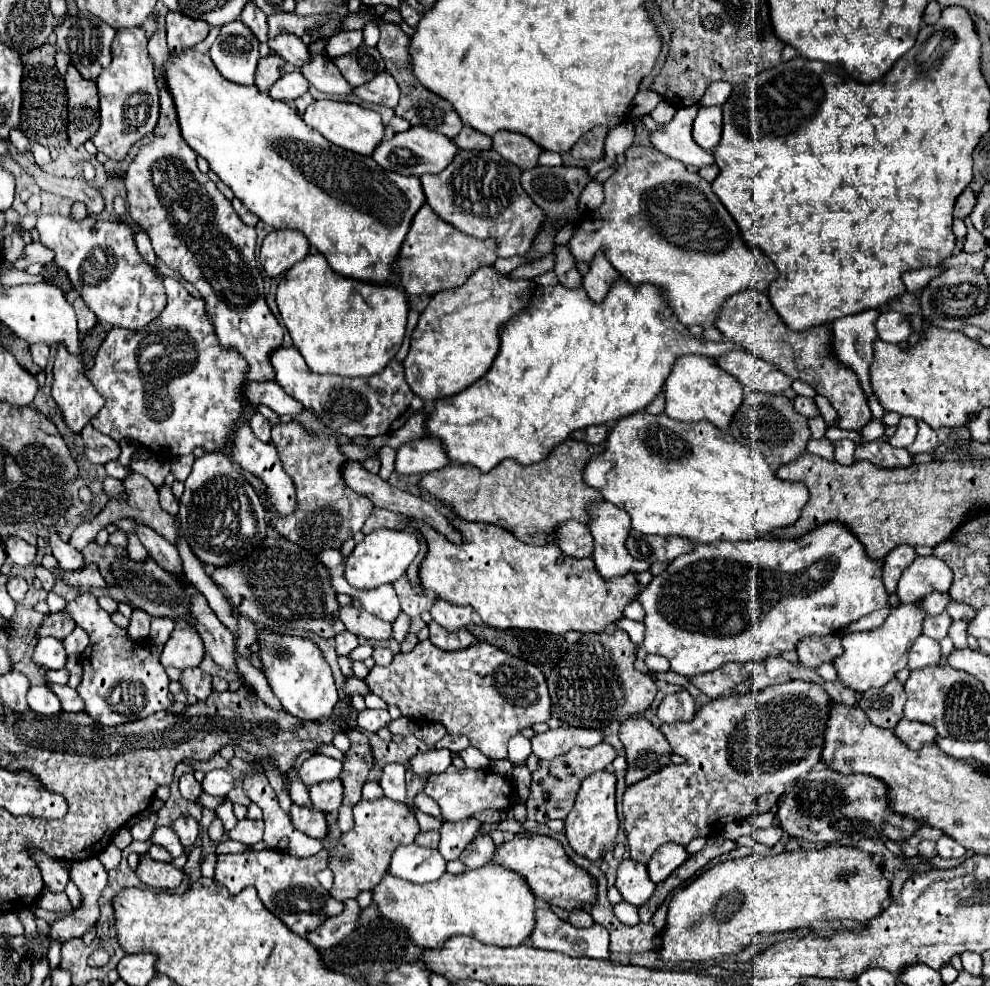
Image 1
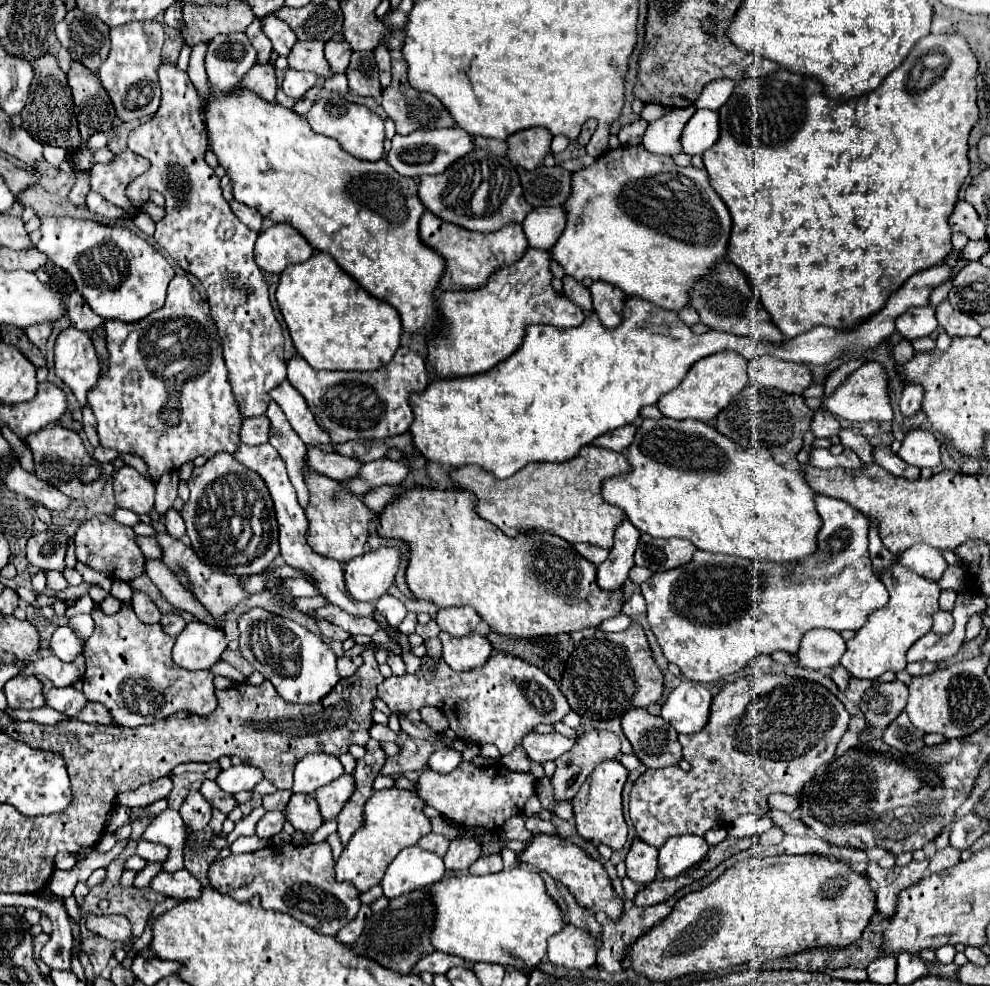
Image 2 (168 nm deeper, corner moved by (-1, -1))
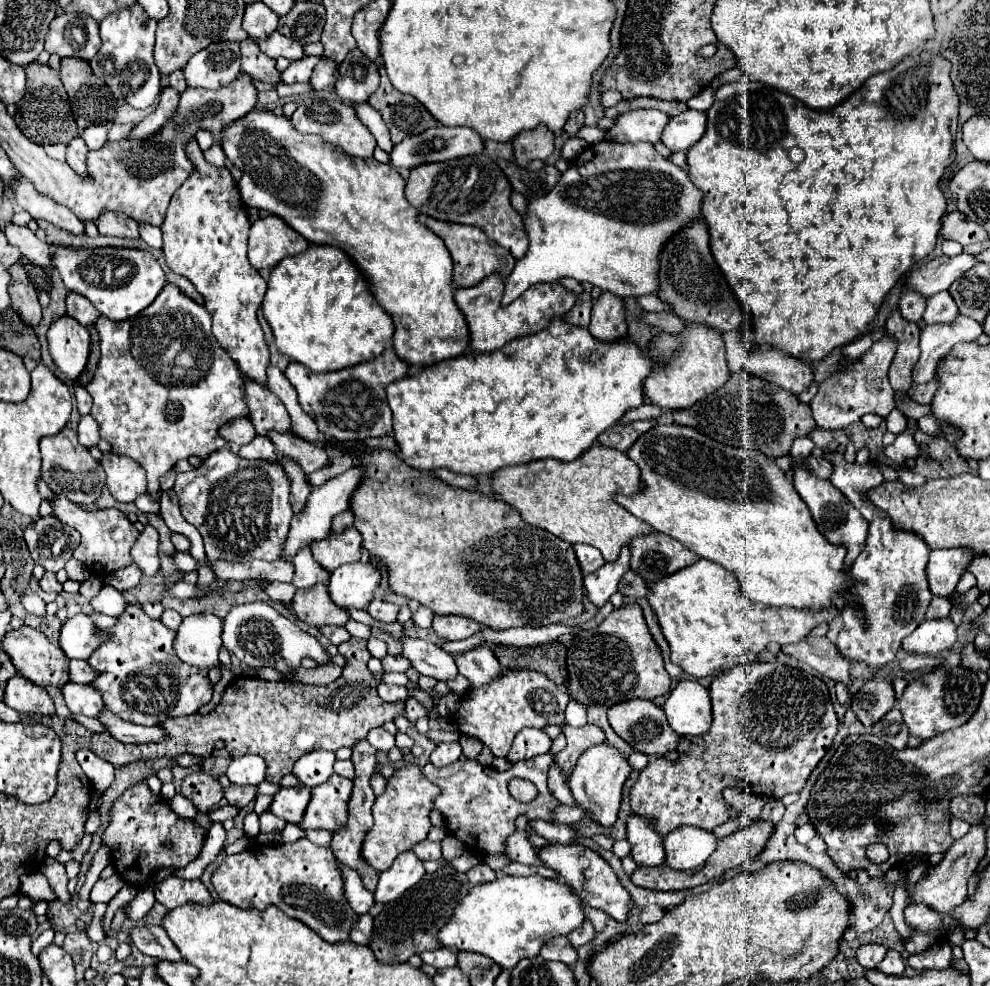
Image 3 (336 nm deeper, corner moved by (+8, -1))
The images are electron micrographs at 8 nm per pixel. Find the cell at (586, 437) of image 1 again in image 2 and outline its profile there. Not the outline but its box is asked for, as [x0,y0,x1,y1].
[592,424,638,452]

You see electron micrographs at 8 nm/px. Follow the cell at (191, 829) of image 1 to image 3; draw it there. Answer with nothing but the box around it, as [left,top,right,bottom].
[181,772,223,812]

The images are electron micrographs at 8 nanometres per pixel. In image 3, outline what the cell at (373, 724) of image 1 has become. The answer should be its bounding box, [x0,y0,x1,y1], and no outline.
[367,728,395,752]

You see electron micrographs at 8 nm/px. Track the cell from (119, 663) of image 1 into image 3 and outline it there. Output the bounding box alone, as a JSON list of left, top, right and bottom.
[87,602,213,726]

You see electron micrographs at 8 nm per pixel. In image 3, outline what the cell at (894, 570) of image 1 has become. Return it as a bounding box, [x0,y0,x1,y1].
[927,548,973,596]

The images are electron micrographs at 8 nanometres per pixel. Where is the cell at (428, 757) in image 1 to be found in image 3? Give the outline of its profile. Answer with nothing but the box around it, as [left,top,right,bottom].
[429,742,461,768]

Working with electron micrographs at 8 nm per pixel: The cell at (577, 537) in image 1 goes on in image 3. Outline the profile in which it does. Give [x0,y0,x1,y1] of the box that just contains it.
[573,544,605,574]

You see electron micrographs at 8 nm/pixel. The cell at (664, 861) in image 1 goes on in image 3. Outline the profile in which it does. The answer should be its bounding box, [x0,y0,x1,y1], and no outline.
[663,828,719,870]

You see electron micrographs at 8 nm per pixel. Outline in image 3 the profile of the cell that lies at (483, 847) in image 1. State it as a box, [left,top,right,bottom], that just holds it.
[467,864,497,884]

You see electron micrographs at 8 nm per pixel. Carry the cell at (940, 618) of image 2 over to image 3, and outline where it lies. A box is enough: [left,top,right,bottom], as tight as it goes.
[927,596,951,620]

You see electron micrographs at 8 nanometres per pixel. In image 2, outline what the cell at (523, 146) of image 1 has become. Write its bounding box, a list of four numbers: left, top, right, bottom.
[508,128,552,170]

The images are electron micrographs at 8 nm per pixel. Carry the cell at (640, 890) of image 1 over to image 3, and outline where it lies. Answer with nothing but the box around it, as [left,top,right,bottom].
[627,816,665,868]

